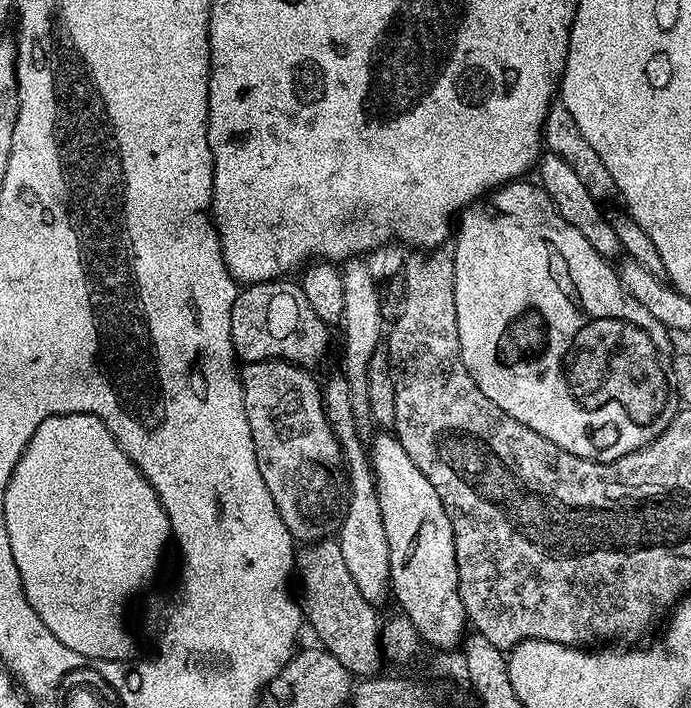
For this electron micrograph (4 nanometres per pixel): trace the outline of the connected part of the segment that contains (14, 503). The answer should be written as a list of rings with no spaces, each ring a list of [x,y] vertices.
[[[85,412],[51,416],[38,426],[34,438],[26,446],[26,450],[18,458],[14,474],[6,486],[6,498],[2,502],[2,510],[6,514],[6,534],[10,534],[10,550],[14,553],[14,563],[18,565],[18,574],[22,578],[22,586],[26,594],[26,602],[42,618],[46,630],[62,642],[62,646],[70,646],[70,650],[84,657],[85,661],[100,660],[127,661],[132,655],[132,636],[128,633],[128,624],[124,621],[124,611],[132,600],[132,595],[151,578],[164,556],[164,547],[170,544],[168,515],[158,498],[158,494],[148,484],[148,480],[134,466],[134,462],[118,446],[114,434],[106,430],[106,426],[96,416]]]

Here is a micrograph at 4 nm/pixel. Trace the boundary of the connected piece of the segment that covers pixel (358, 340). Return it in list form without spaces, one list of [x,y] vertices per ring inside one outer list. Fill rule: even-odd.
[[[353,258],[343,265],[342,287],[345,291],[345,312],[342,321],[344,328],[344,372],[345,379],[352,391],[354,402],[354,418],[361,437],[373,435],[374,421],[370,408],[370,358],[380,349],[386,340],[386,324],[384,328],[384,308],[380,305],[378,282],[370,274],[367,263],[363,259]]]

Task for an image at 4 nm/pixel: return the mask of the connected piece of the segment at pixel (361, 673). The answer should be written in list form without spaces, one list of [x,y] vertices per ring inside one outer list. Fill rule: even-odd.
[[[335,539],[317,540],[299,549],[295,567],[300,572],[302,598],[300,605],[303,617],[312,627],[319,643],[342,666],[346,666],[360,678],[379,673],[382,657],[382,624],[376,621],[377,609],[358,590],[350,569],[342,559],[342,550]]]

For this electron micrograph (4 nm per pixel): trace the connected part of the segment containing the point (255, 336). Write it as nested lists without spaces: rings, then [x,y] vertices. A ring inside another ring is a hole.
[[[292,278],[247,285],[243,290],[237,291],[236,301],[230,310],[230,338],[237,357],[244,364],[257,364],[263,360],[284,360],[287,364],[297,364],[305,370],[316,370],[328,356],[328,332],[329,325],[324,324],[317,314],[314,314],[306,294]]]

